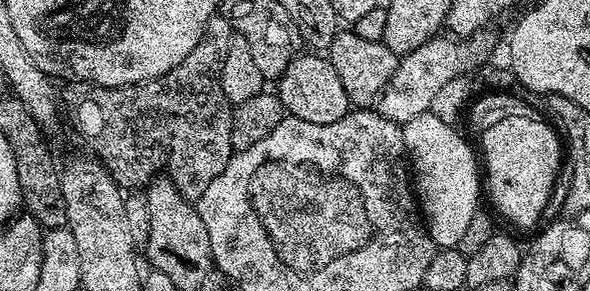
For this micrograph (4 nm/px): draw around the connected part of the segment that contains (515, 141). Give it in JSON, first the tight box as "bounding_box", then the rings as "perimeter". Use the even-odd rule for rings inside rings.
{"bounding_box":[481,115,565,229],"perimeter":[[[513,115],[493,123],[481,135],[481,165],[485,170],[485,189],[491,192],[491,201],[499,208],[499,213],[507,221],[512,221],[519,229],[531,229],[543,217],[547,204],[551,201],[551,192],[555,189],[555,180],[559,177],[559,164],[564,164],[565,149],[558,132],[546,120],[538,121],[538,116],[522,117]]]}

